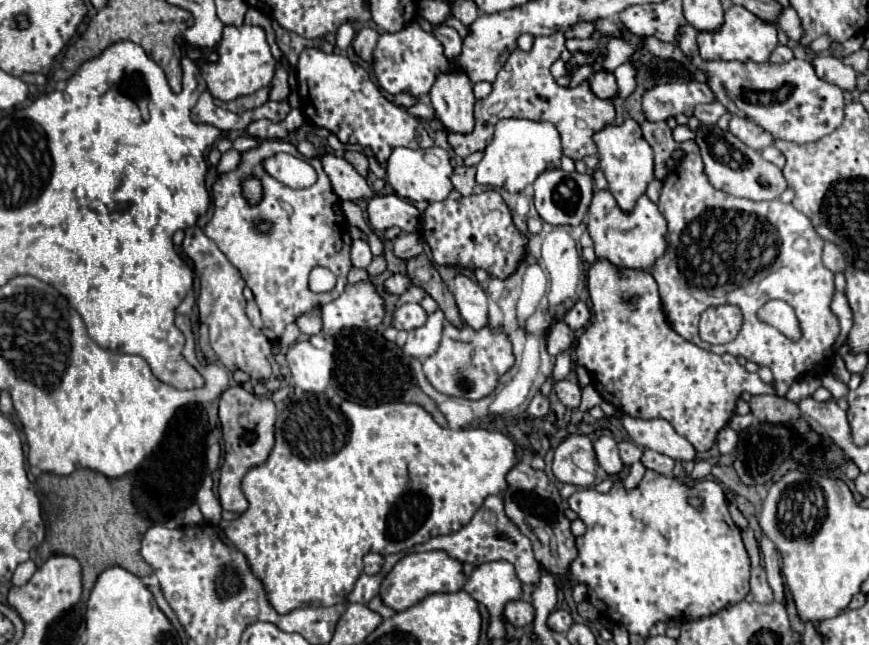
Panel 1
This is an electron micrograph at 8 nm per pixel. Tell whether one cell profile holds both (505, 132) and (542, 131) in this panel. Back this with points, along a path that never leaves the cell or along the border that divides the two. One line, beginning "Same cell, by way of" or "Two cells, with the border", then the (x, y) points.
Same cell, by way of (523, 134)

